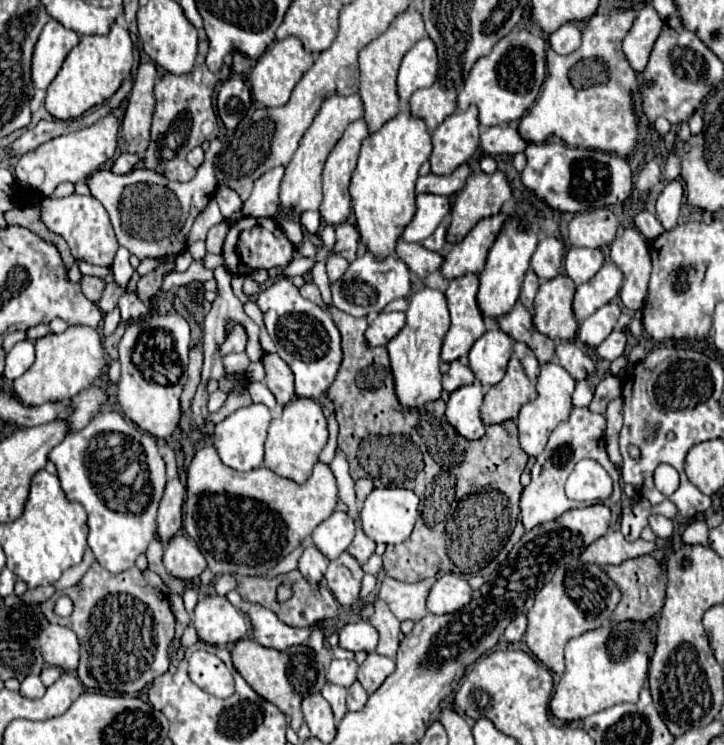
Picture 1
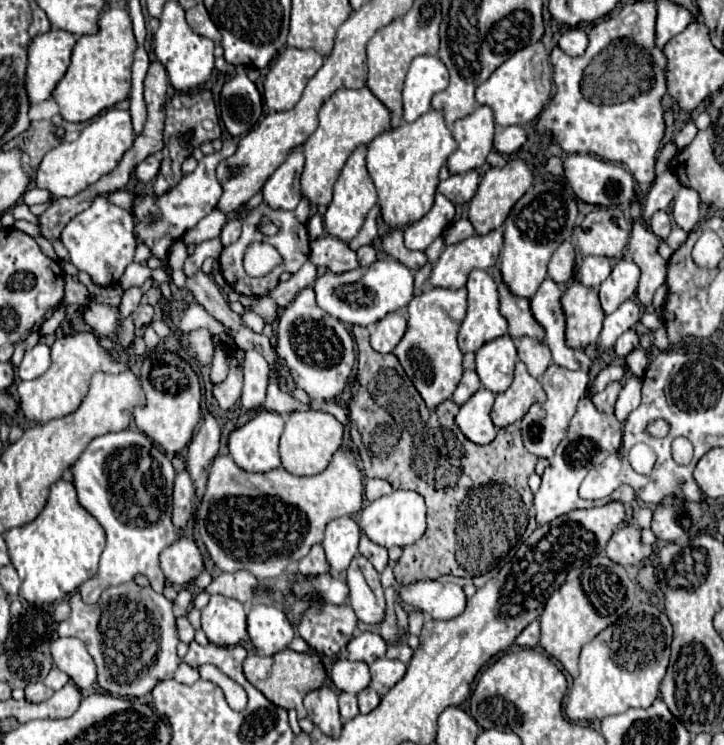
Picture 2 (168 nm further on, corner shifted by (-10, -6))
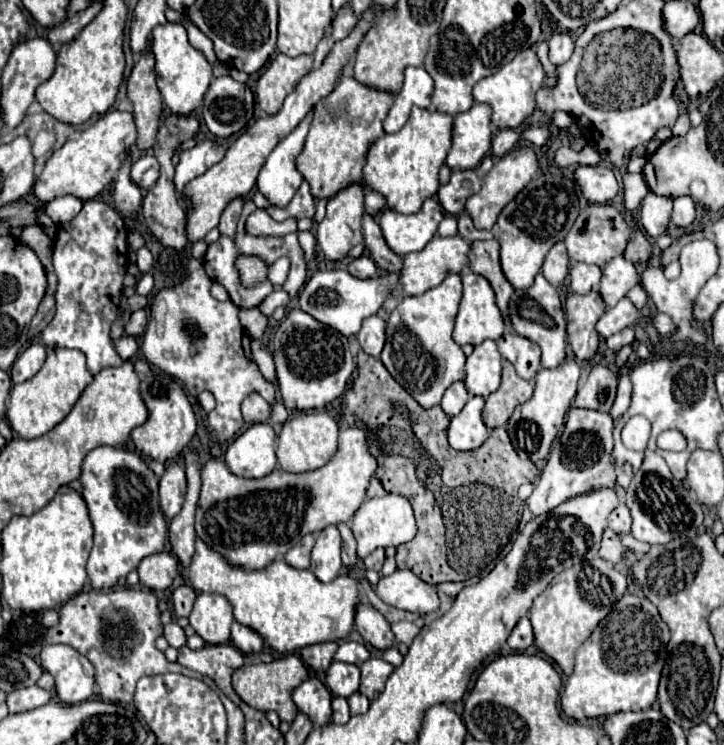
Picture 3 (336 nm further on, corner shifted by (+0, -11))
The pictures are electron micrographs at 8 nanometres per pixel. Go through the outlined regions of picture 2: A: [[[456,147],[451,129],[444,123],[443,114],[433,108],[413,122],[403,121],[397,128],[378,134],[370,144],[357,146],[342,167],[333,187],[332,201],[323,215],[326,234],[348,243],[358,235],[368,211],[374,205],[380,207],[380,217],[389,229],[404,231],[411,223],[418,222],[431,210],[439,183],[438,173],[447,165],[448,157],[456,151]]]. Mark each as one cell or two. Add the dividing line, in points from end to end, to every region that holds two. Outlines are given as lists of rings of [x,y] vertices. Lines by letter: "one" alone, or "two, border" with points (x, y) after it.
A: two, border (367, 145), (364, 158), (365, 167), (375, 189), (377, 204)

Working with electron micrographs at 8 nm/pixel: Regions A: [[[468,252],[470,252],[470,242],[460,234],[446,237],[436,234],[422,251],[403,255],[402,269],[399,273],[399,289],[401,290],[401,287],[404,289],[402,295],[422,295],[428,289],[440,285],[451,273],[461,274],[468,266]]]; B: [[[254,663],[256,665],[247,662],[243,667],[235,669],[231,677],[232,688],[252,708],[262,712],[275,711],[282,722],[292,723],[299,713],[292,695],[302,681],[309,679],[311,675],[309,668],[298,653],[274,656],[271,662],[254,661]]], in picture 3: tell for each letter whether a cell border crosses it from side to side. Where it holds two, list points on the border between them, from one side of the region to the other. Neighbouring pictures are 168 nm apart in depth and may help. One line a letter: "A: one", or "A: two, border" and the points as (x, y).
A: one
B: one

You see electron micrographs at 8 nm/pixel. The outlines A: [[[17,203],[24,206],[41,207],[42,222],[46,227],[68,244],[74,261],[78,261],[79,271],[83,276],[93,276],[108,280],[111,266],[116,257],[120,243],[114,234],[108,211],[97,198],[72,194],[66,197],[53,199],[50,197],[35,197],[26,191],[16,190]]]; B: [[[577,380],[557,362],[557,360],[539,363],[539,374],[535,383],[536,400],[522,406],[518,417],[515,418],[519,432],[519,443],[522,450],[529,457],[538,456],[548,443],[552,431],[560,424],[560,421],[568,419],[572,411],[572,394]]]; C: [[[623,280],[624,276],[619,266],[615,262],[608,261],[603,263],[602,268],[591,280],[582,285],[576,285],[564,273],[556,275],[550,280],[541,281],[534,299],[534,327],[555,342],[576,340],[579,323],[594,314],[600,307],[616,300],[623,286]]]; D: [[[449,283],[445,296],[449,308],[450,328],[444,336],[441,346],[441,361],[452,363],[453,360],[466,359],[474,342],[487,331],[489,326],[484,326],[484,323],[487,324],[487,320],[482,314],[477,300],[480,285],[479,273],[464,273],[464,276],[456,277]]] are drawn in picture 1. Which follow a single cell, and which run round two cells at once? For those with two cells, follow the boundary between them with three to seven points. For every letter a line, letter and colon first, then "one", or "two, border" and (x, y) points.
A: two, border (78, 262), (86, 261), (110, 267)
B: one
C: two, border (577, 285), (573, 293), (572, 311), (574, 317), (579, 322)
D: one

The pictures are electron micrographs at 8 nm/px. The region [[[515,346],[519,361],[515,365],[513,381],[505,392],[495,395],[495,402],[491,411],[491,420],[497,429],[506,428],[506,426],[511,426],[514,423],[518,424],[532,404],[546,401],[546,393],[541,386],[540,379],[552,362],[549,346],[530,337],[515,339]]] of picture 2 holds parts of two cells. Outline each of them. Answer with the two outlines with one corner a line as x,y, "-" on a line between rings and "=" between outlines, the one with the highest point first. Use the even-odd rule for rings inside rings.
530,337
515,339
515,346
519,361
526,366
529,374
540,380
552,362
549,346
=
517,361
510,387
505,392
495,395
491,420
497,429
518,424
532,404
544,401
546,393
541,381
529,374
521,361

